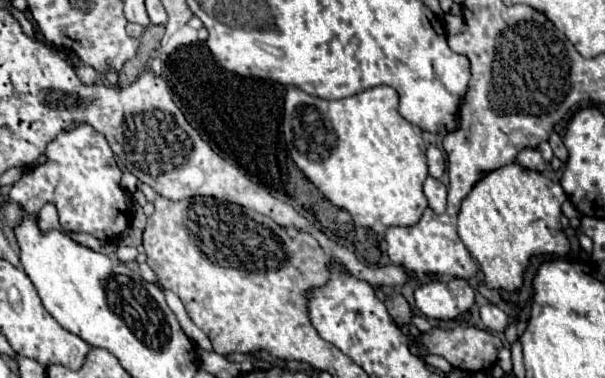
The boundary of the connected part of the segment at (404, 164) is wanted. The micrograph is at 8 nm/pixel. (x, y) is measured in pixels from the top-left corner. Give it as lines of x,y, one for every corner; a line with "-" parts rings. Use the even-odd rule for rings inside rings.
379,85
339,101
325,101
311,97
297,87
289,87
285,93
285,125
293,125
293,141
287,151
295,165
305,177
325,195
329,201
351,213
357,227
373,227
377,221
383,225
415,225
425,207
427,197
423,195
423,181
427,179
425,143
409,121
399,111
399,95
393,87

